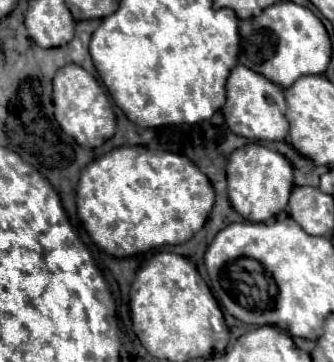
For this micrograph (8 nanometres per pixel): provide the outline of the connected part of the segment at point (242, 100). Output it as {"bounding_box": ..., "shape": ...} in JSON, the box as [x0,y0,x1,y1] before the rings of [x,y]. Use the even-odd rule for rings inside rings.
{"bounding_box":[221,65,289,141],"shape":[[[237,65],[231,69],[231,75],[227,79],[227,103],[223,105],[221,111],[227,127],[235,135],[241,135],[247,139],[283,141],[289,133],[289,123],[285,119],[283,89],[243,65]]]}

